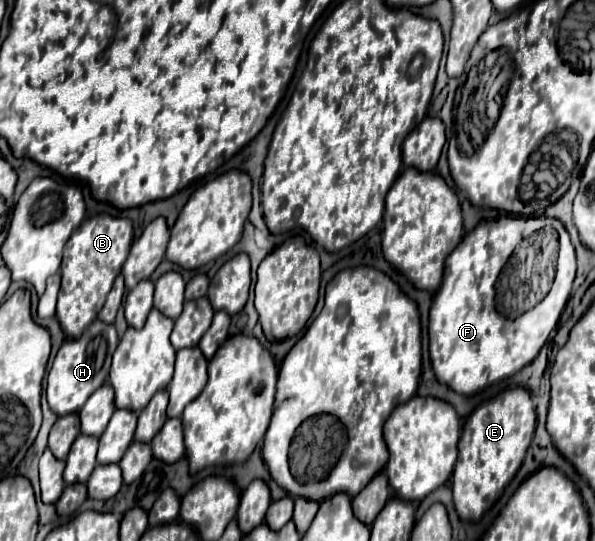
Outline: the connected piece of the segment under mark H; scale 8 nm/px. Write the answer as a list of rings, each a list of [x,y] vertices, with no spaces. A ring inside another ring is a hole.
[[[93,321],[79,339],[67,339],[61,345],[53,361],[53,367],[47,375],[47,391],[45,391],[47,403],[55,415],[63,417],[81,411],[81,407],[91,397],[91,393],[95,393],[107,381],[109,367],[111,367],[109,353],[113,353],[115,347],[117,347],[115,327],[101,321]]]

